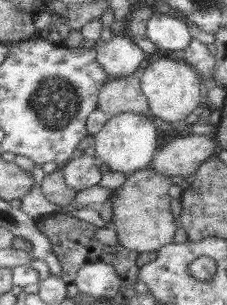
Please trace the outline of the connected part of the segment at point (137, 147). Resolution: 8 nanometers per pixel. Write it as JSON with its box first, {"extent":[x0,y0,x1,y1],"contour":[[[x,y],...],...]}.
{"extent":[95,112,160,178],"contour":[[[132,112],[118,114],[110,117],[103,130],[95,135],[96,155],[103,159],[107,170],[123,172],[128,178],[135,172],[153,167],[159,151],[157,144],[159,144],[160,132],[157,124],[153,122],[152,115],[133,114]]]}

